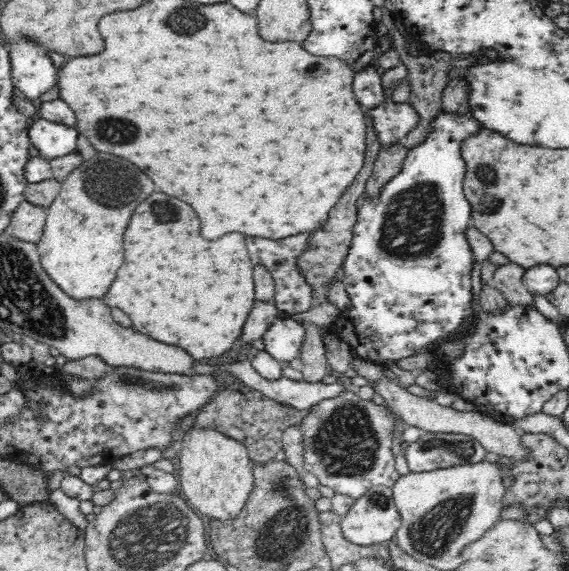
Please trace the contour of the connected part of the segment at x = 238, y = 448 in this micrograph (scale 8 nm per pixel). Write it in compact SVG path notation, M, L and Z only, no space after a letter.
M191 427L179 446L180 482L190 506L211 519L235 517L245 505L253 489L253 465L244 443L232 439L212 427Z

